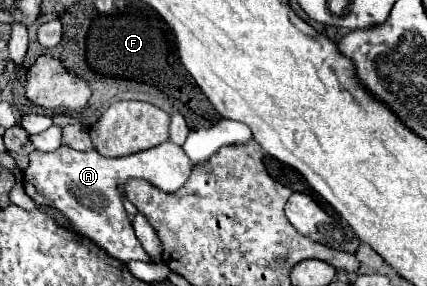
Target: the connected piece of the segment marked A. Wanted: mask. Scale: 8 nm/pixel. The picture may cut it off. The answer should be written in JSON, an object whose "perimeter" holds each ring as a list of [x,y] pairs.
{"perimeter":[[[170,141],[158,147],[134,153],[130,157],[116,157],[116,159],[102,157],[98,151],[74,151],[62,145],[50,153],[32,151],[30,165],[24,171],[22,183],[24,183],[26,195],[36,205],[62,213],[74,233],[78,231],[78,235],[90,239],[100,249],[104,249],[110,257],[122,263],[130,263],[130,261],[154,263],[154,259],[144,251],[142,243],[134,235],[134,229],[122,205],[118,183],[126,183],[126,179],[138,177],[170,193],[180,189],[186,183],[192,167],[194,163],[186,157],[182,147]]]}

